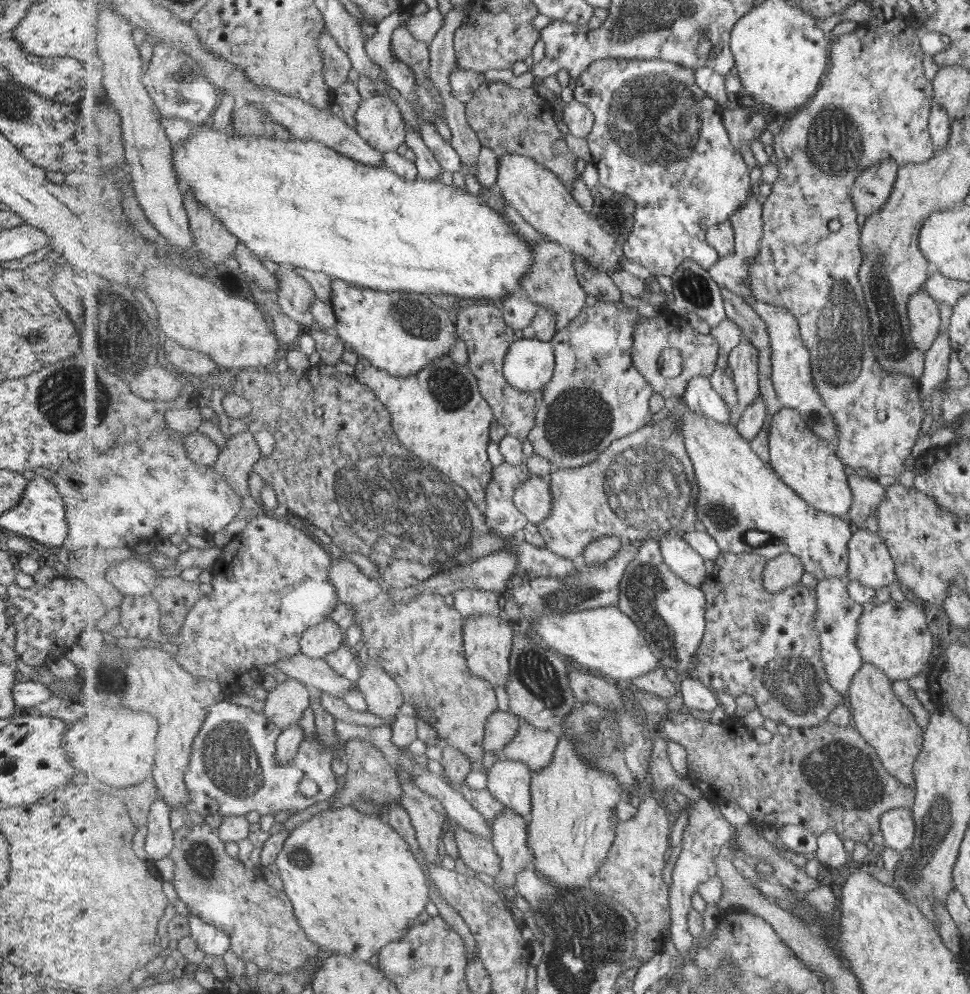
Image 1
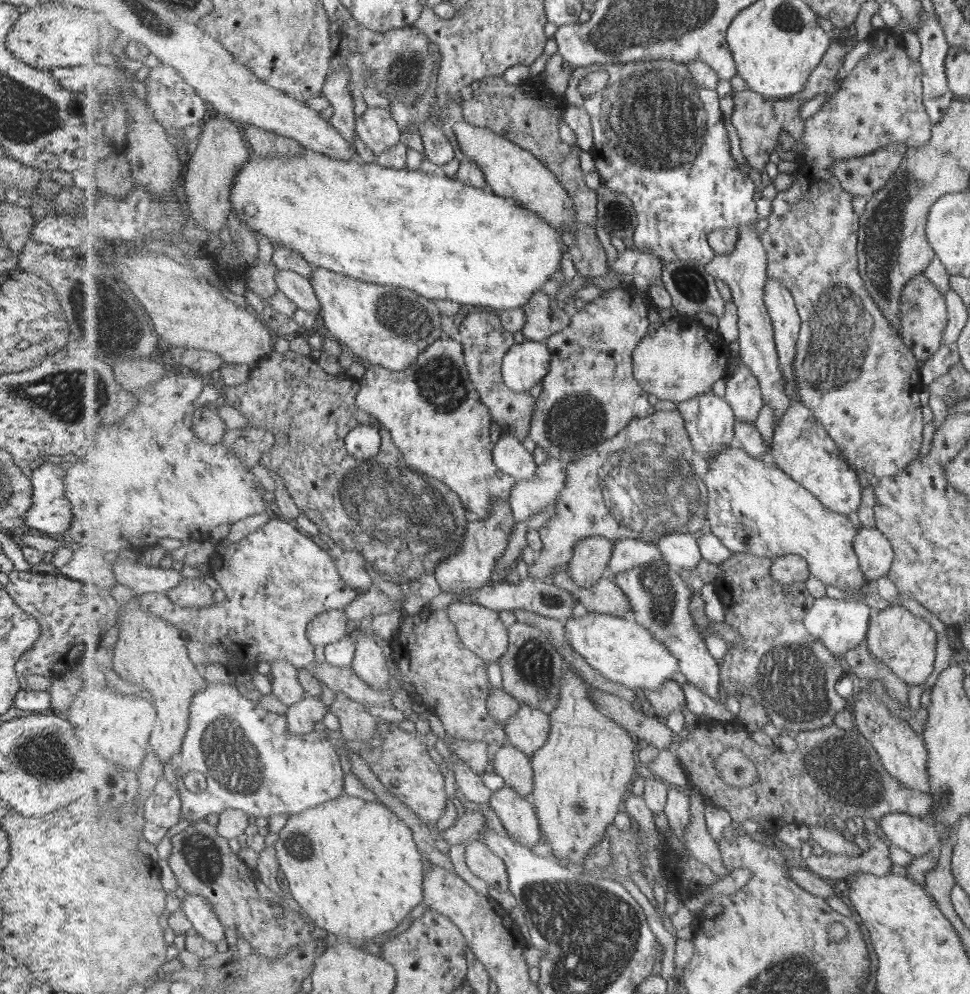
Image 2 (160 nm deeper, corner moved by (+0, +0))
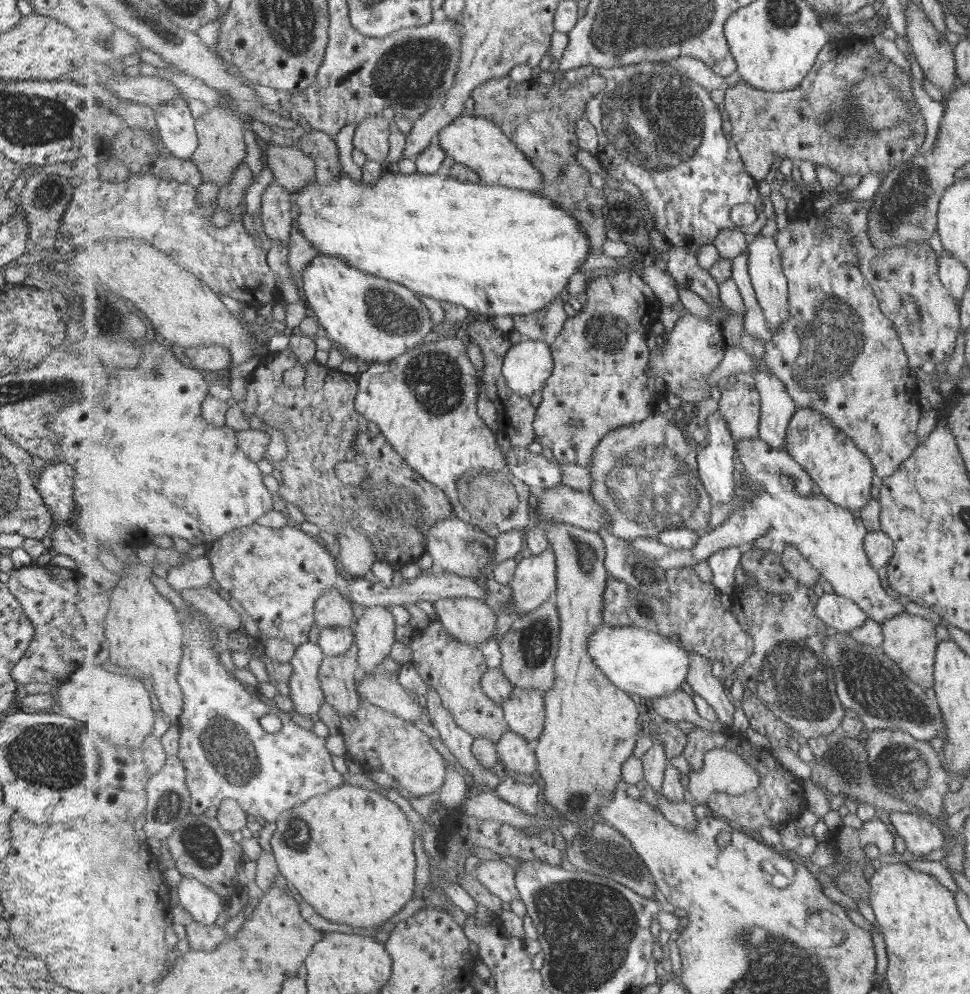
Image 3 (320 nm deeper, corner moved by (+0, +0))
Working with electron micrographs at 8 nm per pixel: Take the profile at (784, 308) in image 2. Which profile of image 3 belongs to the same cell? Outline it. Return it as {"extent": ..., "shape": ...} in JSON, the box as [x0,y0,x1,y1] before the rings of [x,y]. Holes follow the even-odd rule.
{"extent":[747,235,791,336],"shape":[[[757,235],[750,237],[747,252],[749,252],[748,269],[752,279],[752,286],[756,291],[756,296],[768,320],[770,329],[775,336],[780,330],[780,324],[787,323],[791,319],[788,277],[785,276],[784,265],[781,262],[781,250],[777,246],[775,235]]]}

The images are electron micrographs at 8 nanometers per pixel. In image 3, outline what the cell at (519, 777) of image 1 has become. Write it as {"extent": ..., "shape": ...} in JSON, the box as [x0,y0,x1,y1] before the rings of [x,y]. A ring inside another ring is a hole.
{"extent":[497,731,538,776],"shape":[[[508,731],[497,744],[501,770],[510,770],[523,776],[531,776],[538,770],[536,747],[525,736]]]}

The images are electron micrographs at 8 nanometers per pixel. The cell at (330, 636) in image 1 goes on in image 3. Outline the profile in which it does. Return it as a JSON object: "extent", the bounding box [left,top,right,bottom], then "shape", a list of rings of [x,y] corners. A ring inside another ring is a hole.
{"extent":[316,587,353,628],"shape":[[[329,587],[316,602],[317,628],[347,627],[353,624],[353,606],[339,587]]]}

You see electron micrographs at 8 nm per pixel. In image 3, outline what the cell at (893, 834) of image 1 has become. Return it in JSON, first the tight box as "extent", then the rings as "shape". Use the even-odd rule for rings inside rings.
{"extent":[889,809,944,855],"shape":[[[905,809],[890,813],[889,820],[897,836],[903,838],[905,848],[914,854],[926,855],[943,845],[944,838],[937,823],[927,816]]]}

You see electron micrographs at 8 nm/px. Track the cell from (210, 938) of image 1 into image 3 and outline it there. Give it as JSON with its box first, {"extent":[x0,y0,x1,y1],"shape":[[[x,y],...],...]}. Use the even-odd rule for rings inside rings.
{"extent":[177,876,224,925],"shape":[[[182,876],[177,886],[179,904],[187,910],[193,919],[204,925],[215,924],[223,910],[224,898],[198,878]]]}

